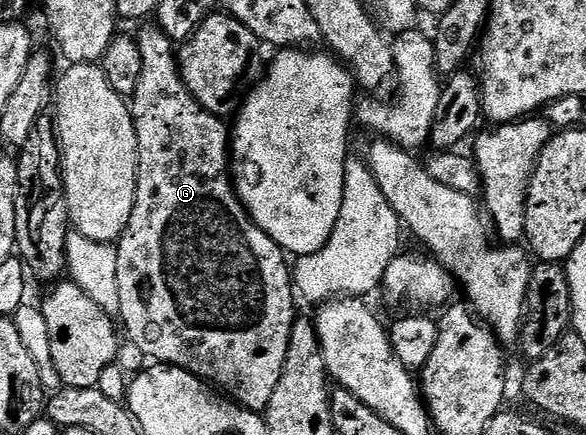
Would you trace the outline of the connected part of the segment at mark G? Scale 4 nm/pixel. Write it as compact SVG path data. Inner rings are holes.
M149 24L141 34L138 34L138 41L142 52L142 76L138 76L138 88L130 99L134 132L138 136L138 168L134 212L130 212L130 224L126 224L126 232L119 238L116 246L120 305L118 318L127 341L142 348L145 359L156 364L181 366L183 370L188 370L196 377L207 380L213 387L231 396L247 410L260 412L270 404L270 396L274 396L274 388L278 388L278 380L282 380L282 368L286 364L286 348L290 348L290 332L298 317L297 299L294 297L294 274L290 269L290 262L287 262L289 259L285 251L281 250L279 244L270 236L266 236L266 232L262 232L258 224L254 224L248 210L240 203L230 173L229 127L227 125L224 127L225 119L221 115L211 114L206 108L202 108L202 104L198 104L198 100L194 100L194 96L186 88L180 75L172 39L163 34L159 26Z

